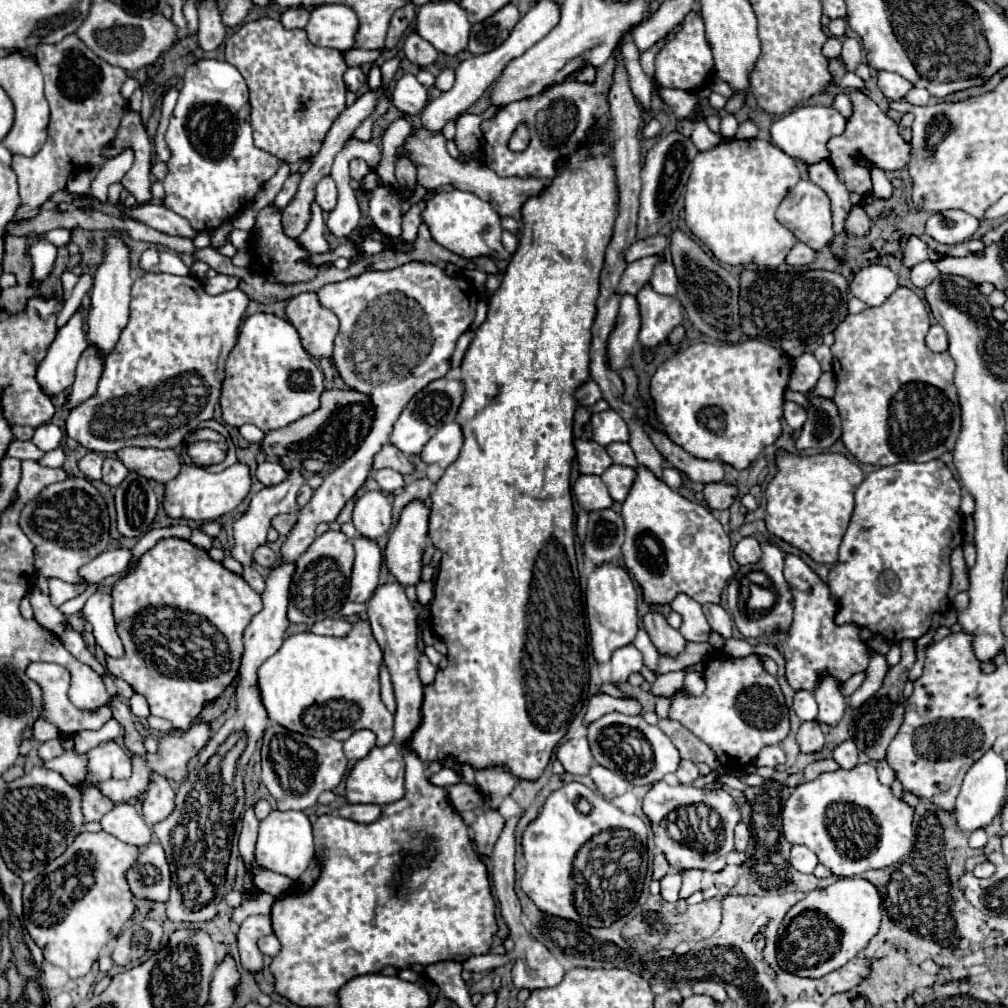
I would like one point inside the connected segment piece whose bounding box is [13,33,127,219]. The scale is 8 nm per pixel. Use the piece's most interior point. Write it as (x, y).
(84, 92)

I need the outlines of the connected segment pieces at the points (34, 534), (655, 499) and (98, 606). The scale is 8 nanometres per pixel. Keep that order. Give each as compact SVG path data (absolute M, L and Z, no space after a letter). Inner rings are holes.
M67 477L61 483L49 485L37 499L29 501L23 507L19 525L35 545L35 569L37 569L37 573L43 577L49 577L49 579L57 577L57 579L67 581L67 583L85 583L85 581L81 581L81 577L77 577L79 569L83 565L87 565L93 557L103 553L107 549L107 543L109 543L109 511L107 511L105 499L99 495L99 491L87 479L81 479L81 477ZM43 535L65 535L65 539L61 539L61 545L59 545L55 539L49 539Z
M637 467L637 479L623 501L621 517L625 521L625 543L621 547L623 561L629 575L641 585L643 599L647 605L669 605L679 593L689 595L701 605L713 603L721 605L721 593L729 577L733 577L731 567L731 541L721 523L711 515L711 511L699 503L693 503L663 481L659 481L649 469Z
M93 593L83 607L83 617L85 617L85 621L89 621L93 625L95 641L105 651L105 655L109 655L109 657L125 655L125 649L123 649L121 639L115 629L109 593Z

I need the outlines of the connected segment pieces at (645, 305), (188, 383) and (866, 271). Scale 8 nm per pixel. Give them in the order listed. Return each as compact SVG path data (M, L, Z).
M645 285L637 293L639 309L641 309L641 331L639 331L639 343L645 349L657 347L667 339L667 335L681 323L683 313L677 299L659 295L651 289L651 285Z
M145 273L143 277L139 277L133 283L133 291L131 291L131 313L129 313L129 323L121 333L119 343L115 345L113 353L107 357L103 375L99 379L97 385L97 393L87 399L85 403L81 403L79 407L75 407L65 423L67 435L71 439L75 439L77 443L81 443L85 449L89 451L99 451L99 453L117 453L117 449L123 447L155 447L155 449L175 449L177 445L181 445L195 429L201 421L213 419L213 411L215 405L219 403L219 395L221 395L221 383L225 379L225 361L227 355L233 351L237 337L239 337L239 325L241 319L247 311L249 305L249 297L241 291L241 289L233 289L229 293L221 293L221 295L209 295L203 289L203 283L191 275L187 277L177 277L177 275L167 275L167 273Z
M879 263L863 267L849 283L849 291L869 307L881 305L897 287L897 275Z

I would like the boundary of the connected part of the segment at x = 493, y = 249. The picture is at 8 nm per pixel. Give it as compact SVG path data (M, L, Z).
M449 189L449 191L439 191L431 201L425 203L423 221L429 223L431 237L449 249L451 253L465 257L465 259L475 259L475 257L493 257L493 259L509 259L511 255L505 251L501 245L501 223L497 211L487 203L481 201L475 193L469 191L459 191L459 189Z

